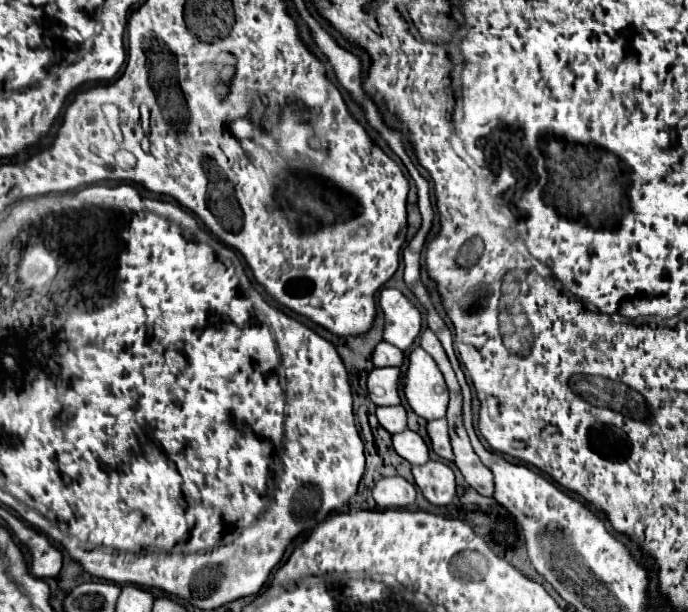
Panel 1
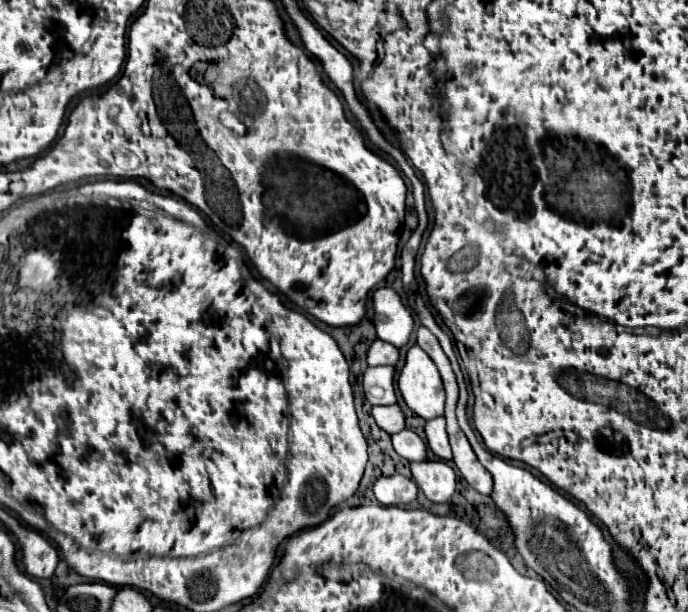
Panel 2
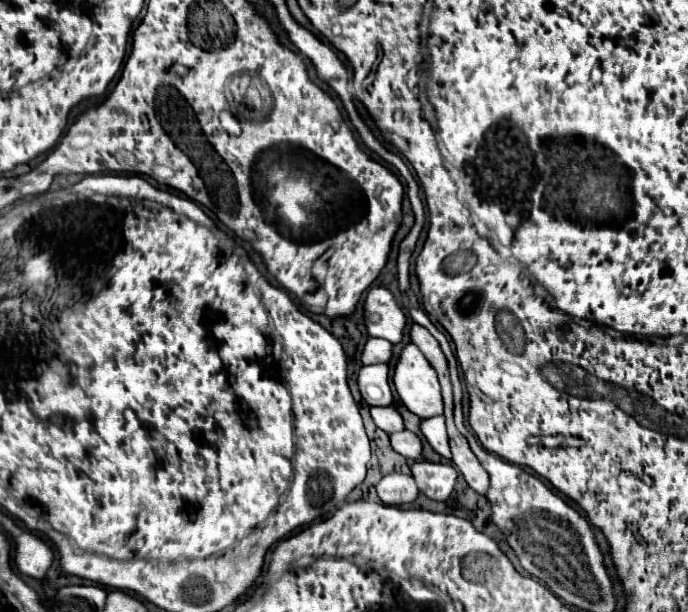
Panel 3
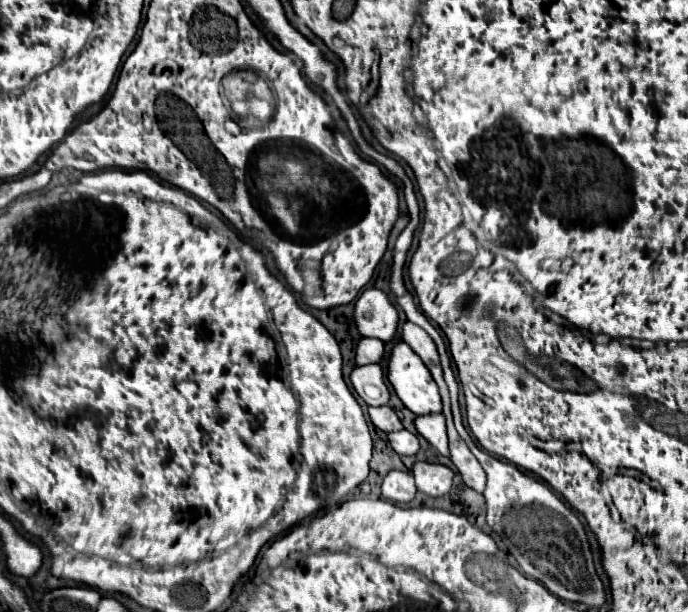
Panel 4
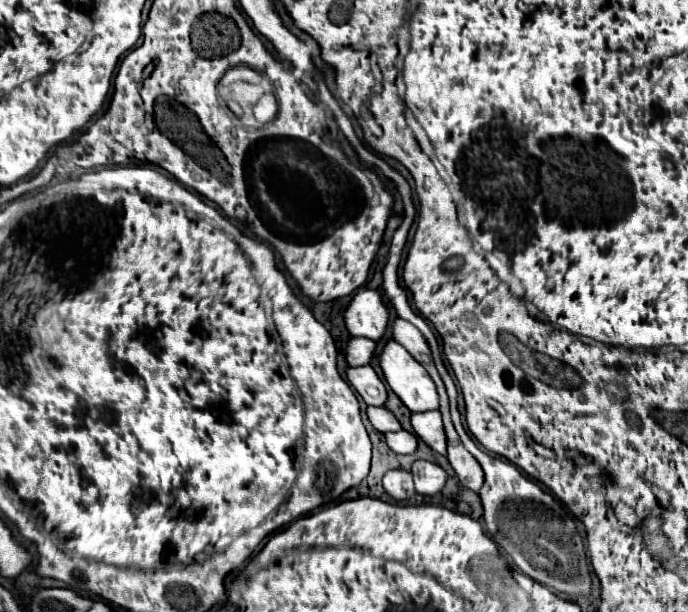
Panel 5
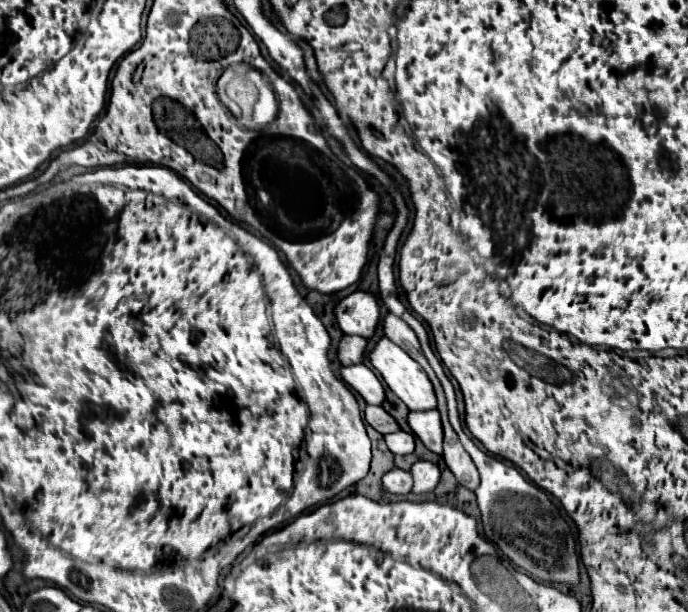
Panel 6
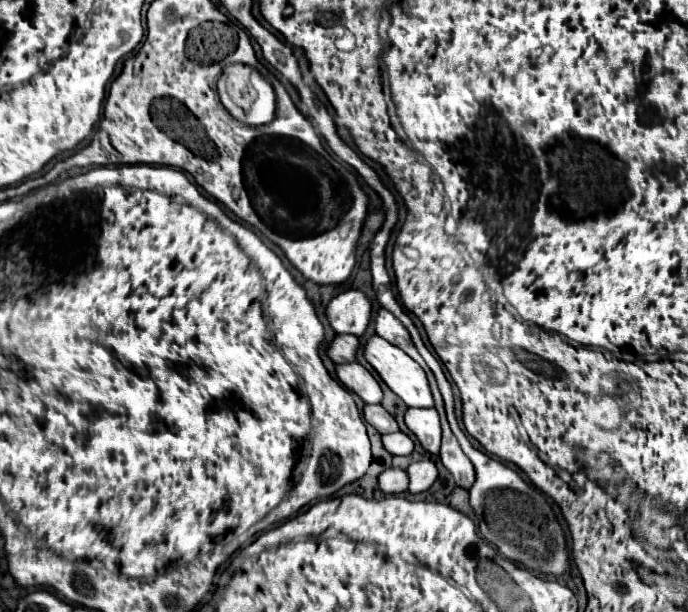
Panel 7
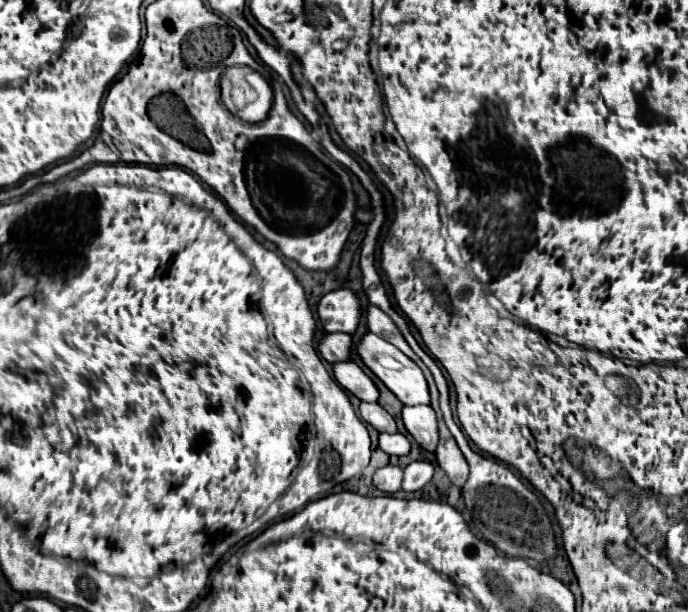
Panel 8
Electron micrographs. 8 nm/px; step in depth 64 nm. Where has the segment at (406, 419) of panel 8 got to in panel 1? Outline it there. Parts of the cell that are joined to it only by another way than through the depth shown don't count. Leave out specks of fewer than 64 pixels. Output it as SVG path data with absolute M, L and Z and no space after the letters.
M446 418L428 422L426 430L428 430L428 436L430 436L432 450L434 450L440 458L452 460L454 454L452 454L452 448L450 448L450 438L448 438L448 424L446 424Z

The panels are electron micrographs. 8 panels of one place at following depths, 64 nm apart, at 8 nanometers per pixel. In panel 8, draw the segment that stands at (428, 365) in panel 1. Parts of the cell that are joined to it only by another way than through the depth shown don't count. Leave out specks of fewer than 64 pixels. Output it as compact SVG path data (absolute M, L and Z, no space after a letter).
M366 332L362 336L362 340L356 346L358 356L362 358L362 362L384 382L384 386L406 406L416 406L416 404L430 404L430 394L428 394L428 384L426 378L422 374L422 370L408 358L404 356L396 346L392 346L390 342L378 338L372 332Z

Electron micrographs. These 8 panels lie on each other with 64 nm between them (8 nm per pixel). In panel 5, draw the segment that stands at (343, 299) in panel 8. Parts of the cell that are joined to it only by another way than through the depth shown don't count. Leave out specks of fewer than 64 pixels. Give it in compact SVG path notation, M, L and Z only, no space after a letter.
M358 290L344 310L344 324L350 336L380 340L388 328L388 310L376 290Z

